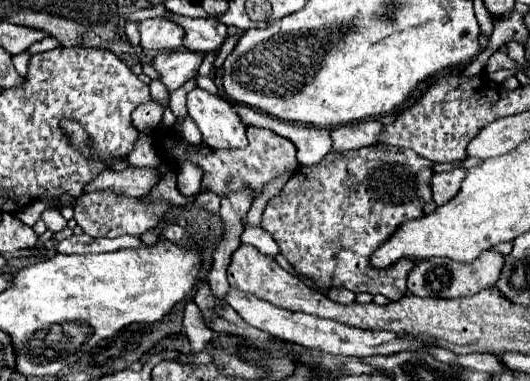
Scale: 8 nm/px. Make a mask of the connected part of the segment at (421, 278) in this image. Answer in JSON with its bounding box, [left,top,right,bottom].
[407,250,505,298]

